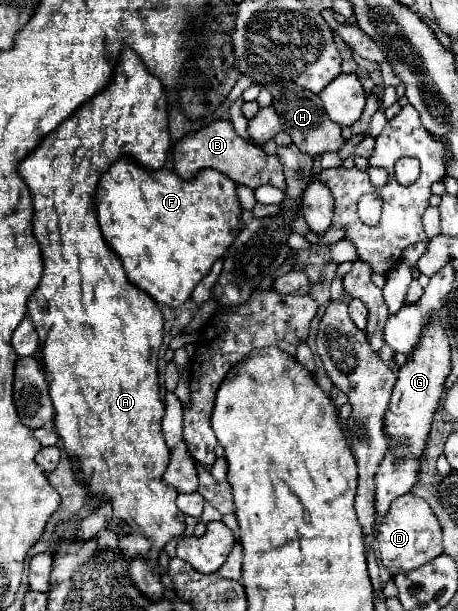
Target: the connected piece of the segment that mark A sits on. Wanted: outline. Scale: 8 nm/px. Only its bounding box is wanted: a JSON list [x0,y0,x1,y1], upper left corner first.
[18,49,184,563]

